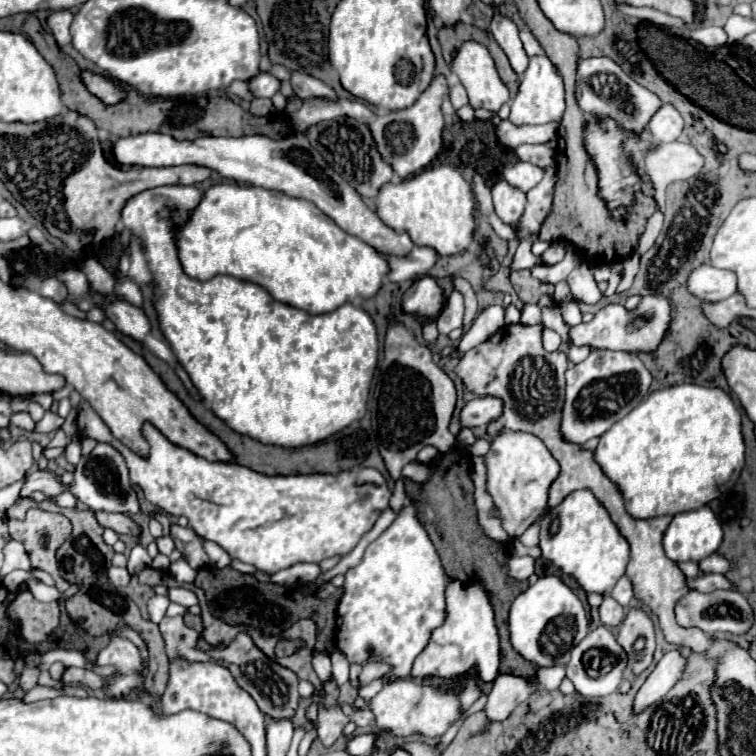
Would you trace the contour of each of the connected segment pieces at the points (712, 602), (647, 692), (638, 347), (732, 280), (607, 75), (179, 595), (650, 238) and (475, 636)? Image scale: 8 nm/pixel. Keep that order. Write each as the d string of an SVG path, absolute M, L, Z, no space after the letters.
M690 591L676 607L676 619L682 627L690 627L696 625L706 633L732 633L732 635L744 635L750 631L750 627L754 625L754 611L750 607L750 603L746 601L744 595L740 595L738 591L714 591L714 593L700 593L700 591Z
M672 649L670 653L666 653L656 665L656 669L650 673L646 683L640 687L634 699L634 709L642 711L654 701L658 701L662 695L666 695L666 691L670 691L674 683L680 679L684 661L686 661L686 655L680 649Z
M646 295L640 299L634 311L628 311L624 305L606 305L600 309L590 323L580 323L570 329L574 345L588 345L594 349L614 349L626 353L654 353L662 343L662 337L670 329L672 321L672 303L662 295Z
M700 265L690 271L686 289L690 289L690 295L700 301L722 301L736 293L736 277L724 269Z
M592 57L592 59L580 59L578 61L578 77L576 77L576 99L580 103L580 109L588 117L612 119L618 129L628 131L632 135L640 135L646 127L650 117L662 107L662 101L658 95L648 91L646 87L638 85L632 77L628 77L612 59L608 57Z
M184 587L168 589L168 597L170 597L170 601L180 603L180 605L186 605L186 607L190 607L190 605L196 605L196 603L198 603L196 593L194 593L194 591L190 591L190 589L184 589Z
M656 205L656 213L654 213L654 215L650 217L650 221L646 223L646 229L644 229L644 233L642 233L642 237L640 237L638 245L636 245L636 251L638 251L640 255L646 253L646 251L654 245L654 241L656 241L660 229L662 229L662 221L664 221L664 215L660 213L660 207Z
M478 579L472 581L468 587L460 581L450 581L446 587L446 611L448 617L444 625L434 629L430 643L414 661L410 677L460 679L474 675L478 681L484 683L494 681L500 665L500 637L494 623L494 609L484 585Z

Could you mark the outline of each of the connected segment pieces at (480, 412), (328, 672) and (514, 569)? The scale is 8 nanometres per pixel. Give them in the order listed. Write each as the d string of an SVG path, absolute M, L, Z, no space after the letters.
M476 397L464 405L460 413L460 423L464 427L486 425L502 415L502 399L500 397Z
M314 653L312 665L314 665L314 671L316 671L316 675L320 677L322 683L328 683L332 679L332 667L330 667L330 657L328 655Z
M508 557L506 569L512 579L524 581L534 573L534 559L532 557Z

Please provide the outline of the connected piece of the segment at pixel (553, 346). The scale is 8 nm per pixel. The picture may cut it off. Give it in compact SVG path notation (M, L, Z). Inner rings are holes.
M544 329L544 349L546 349L546 351L556 351L556 349L560 349L560 343L562 343L562 339L560 339L558 333L554 333L554 331L550 331L550 329Z

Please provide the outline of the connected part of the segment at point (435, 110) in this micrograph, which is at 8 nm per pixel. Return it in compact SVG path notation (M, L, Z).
M436 75L432 85L420 95L420 99L412 107L402 111L382 111L370 125L380 155L384 157L386 163L392 165L396 175L400 175L402 179L432 165L442 155L444 117L440 111L440 103L446 93L448 93L446 79L442 75Z

